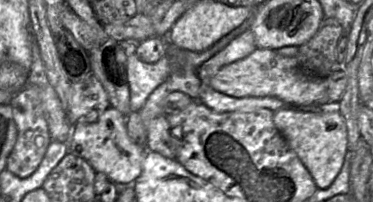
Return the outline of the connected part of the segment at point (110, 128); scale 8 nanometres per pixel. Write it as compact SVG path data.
M109 106L92 122L80 119L73 127L68 141L69 152L86 160L95 170L107 175L118 186L133 184L142 171L145 148L137 145L128 135L127 116Z

